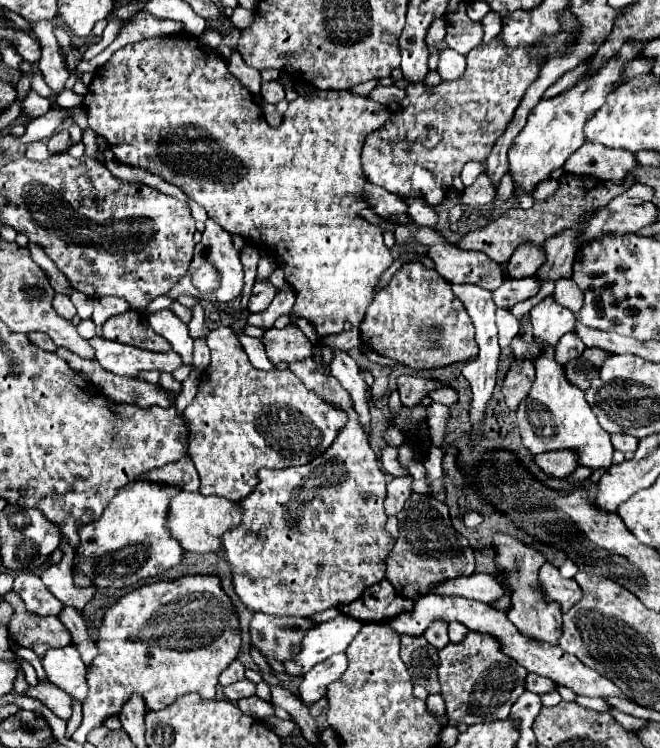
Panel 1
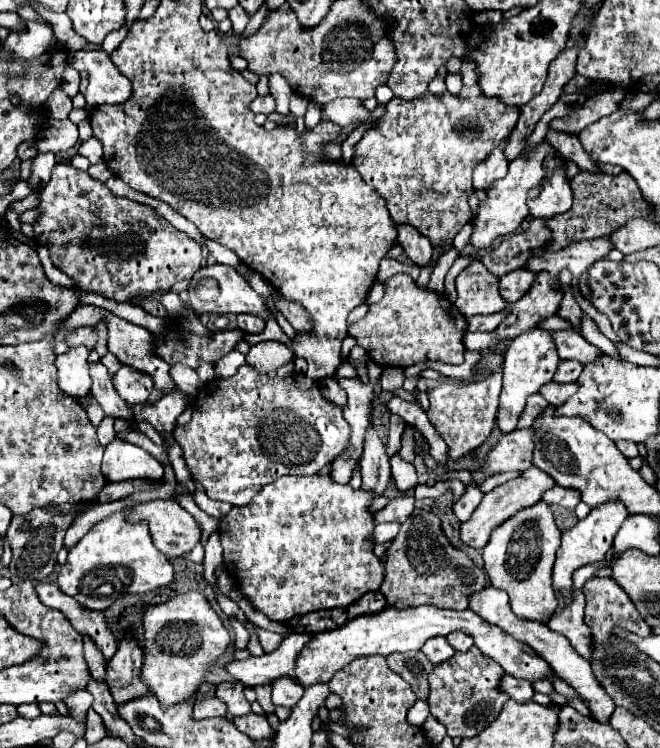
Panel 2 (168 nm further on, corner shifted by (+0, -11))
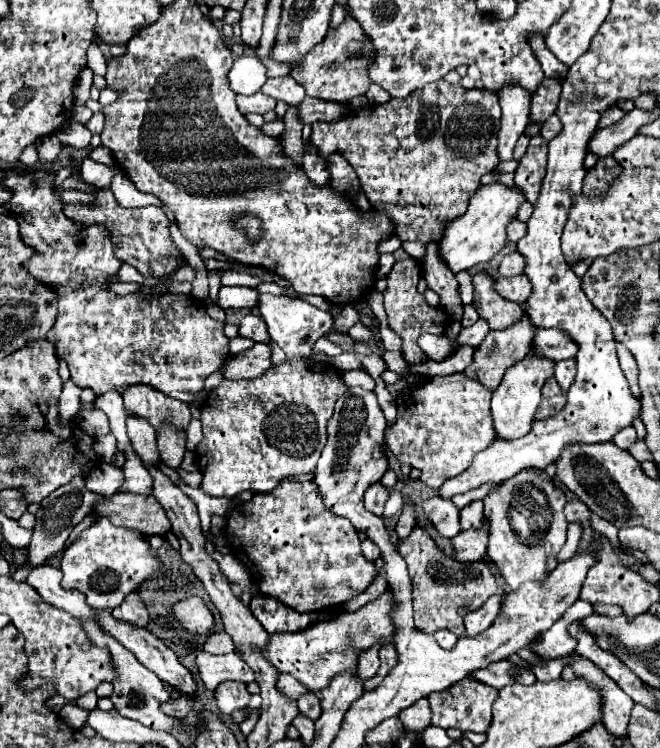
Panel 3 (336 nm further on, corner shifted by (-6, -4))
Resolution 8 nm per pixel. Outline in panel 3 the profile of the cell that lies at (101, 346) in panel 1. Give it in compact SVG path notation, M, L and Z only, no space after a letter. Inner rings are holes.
M132 384L132 388L128 388L128 392L122 394L122 398L124 398L124 408L130 414L148 418L154 428L160 428L160 424L166 418L170 418L170 424L174 428L186 430L192 418L188 404L176 402L170 396L164 396L162 392L148 388L148 384Z

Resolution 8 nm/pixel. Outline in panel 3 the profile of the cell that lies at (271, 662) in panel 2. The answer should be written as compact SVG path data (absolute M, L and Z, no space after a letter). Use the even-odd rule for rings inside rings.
M200 652L196 658L196 666L208 690L214 690L218 684L226 680L238 680L238 682L254 680L252 668L244 660L240 660L236 652L230 652L226 656L214 656L208 652Z

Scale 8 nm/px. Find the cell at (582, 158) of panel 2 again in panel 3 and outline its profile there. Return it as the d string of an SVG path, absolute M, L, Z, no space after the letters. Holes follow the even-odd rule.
M550 116L544 124L542 124L542 136L544 136L544 140L548 142L548 140L552 140L554 136L558 136L560 134L560 128L562 128L562 124L560 124L560 118L558 116Z

